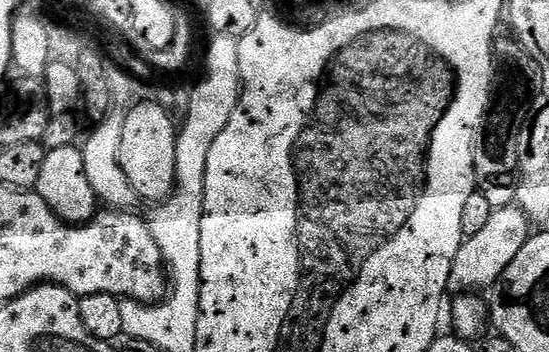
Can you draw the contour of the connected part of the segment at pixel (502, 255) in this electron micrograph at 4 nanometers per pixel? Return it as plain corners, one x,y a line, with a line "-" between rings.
512,204
492,210
489,224
481,228
481,232
464,237
461,248
453,260
451,269
450,293
455,296
467,296
472,292
483,292
486,286
491,286
502,279
505,268
517,260
517,252
525,248
528,238
533,233
533,223
526,210
520,210
518,205

